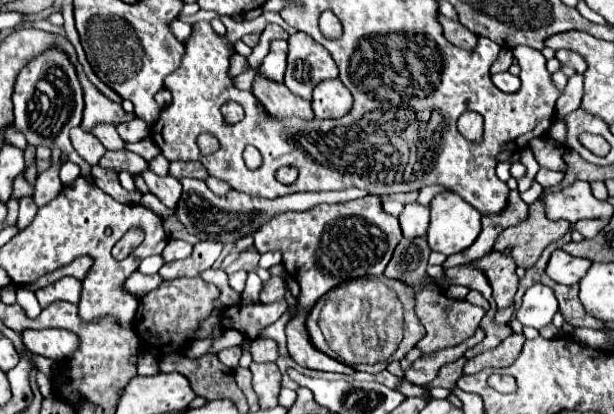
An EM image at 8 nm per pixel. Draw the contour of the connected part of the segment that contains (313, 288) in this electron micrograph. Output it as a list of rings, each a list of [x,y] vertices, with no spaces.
[[[366,195],[362,199],[338,203],[338,205],[320,205],[312,211],[294,213],[288,211],[284,215],[274,217],[270,223],[260,227],[254,233],[254,247],[260,253],[266,251],[280,251],[284,267],[290,277],[294,277],[300,285],[298,297],[298,313],[286,325],[288,337],[288,355],[302,367],[318,369],[318,371],[336,371],[344,375],[354,375],[352,367],[322,355],[308,337],[306,331],[306,317],[310,315],[312,307],[324,297],[330,289],[338,287],[338,283],[346,283],[350,279],[368,277],[368,275],[382,275],[396,245],[402,239],[402,231],[398,219],[388,215],[380,199],[374,195]]]

